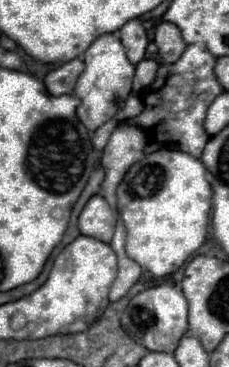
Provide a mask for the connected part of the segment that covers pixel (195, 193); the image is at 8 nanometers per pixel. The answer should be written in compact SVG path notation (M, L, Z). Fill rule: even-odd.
M156 150L144 156L140 162L130 166L124 174L118 190L116 190L116 210L126 226L126 254L136 260L142 268L156 276L168 276L176 272L182 264L190 260L190 256L204 244L208 222L210 222L210 208L212 208L212 188L206 180L206 168L202 160L194 158L192 154L180 150Z

